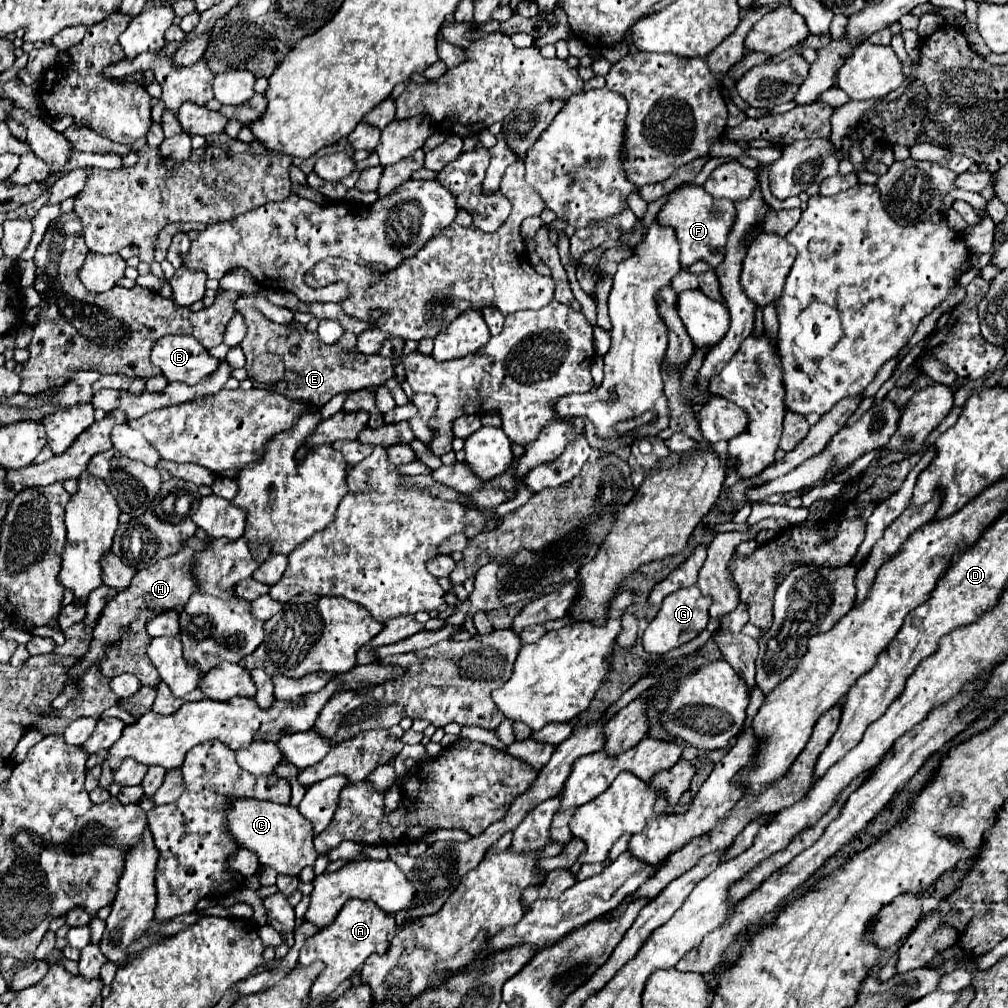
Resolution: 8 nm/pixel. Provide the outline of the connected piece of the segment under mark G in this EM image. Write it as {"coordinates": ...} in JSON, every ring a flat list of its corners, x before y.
{"coordinates":[[696,586,690,588,682,588,678,592,672,592,660,606,658,616,648,624,644,636,642,636,642,644,644,650,648,654,666,654,672,648,678,648,686,642,690,642,692,638,696,638,708,624,710,616,708,616,708,608,710,608,710,598,702,596,700,590]]}

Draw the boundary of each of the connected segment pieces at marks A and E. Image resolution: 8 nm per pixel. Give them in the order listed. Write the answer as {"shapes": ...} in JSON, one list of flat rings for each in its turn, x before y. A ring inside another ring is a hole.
{"shapes":[[[358,898,346,902,344,908,340,910,340,914,336,916,336,920,330,926,322,928,318,934,310,936,300,950,302,966,312,964,314,960,322,960,326,964,326,968,320,972,320,976,312,984,312,992,310,992,312,1002,334,992,342,980,350,978,354,972,358,972,362,968,364,960,370,954,386,954,394,932,396,932,394,916,380,910,374,902,358,900]],[[244,308,240,312,246,318,246,326,248,326,246,338,240,342,242,352,246,356,244,368,250,372,252,360,260,356,262,352,272,352,282,356,284,368,286,368,284,376,270,390,276,390,276,386,280,386,278,392,286,398,292,398,292,400,300,398,316,408,322,408,336,394,342,394,346,390,360,390,366,386,380,386,388,378,394,376,392,358,382,358,378,354,372,354,372,356,360,354,352,332,344,332,336,344,324,344,316,332,308,332,306,326,300,322,290,322,286,326,280,326,264,318,254,308]]]}

